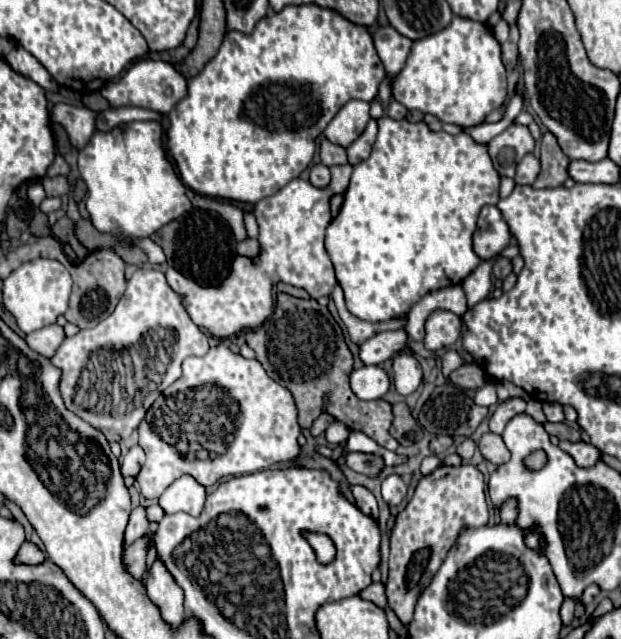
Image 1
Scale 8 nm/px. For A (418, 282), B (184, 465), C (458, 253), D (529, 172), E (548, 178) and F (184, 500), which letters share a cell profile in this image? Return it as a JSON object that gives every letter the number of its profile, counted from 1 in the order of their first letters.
{"A":1,"B":2,"C":1,"D":3,"E":4,"F":5}

